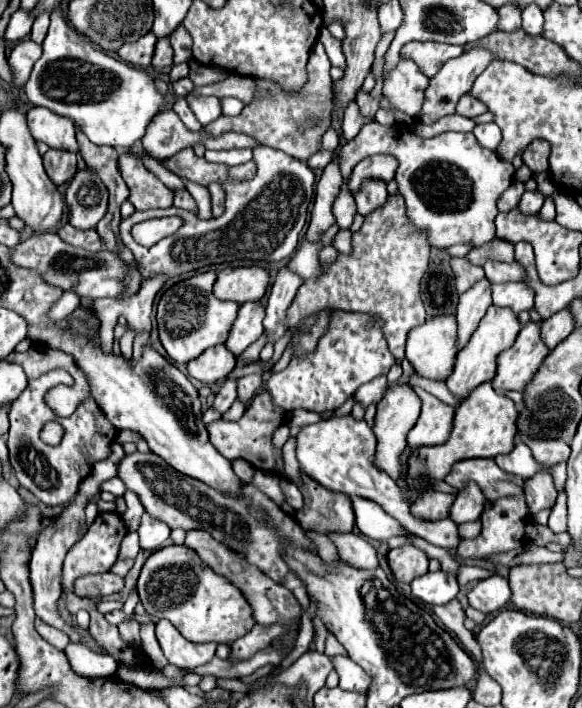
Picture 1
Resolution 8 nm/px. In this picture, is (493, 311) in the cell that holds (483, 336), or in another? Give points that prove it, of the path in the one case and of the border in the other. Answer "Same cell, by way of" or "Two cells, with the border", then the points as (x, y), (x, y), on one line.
Same cell, by way of (493, 324)

